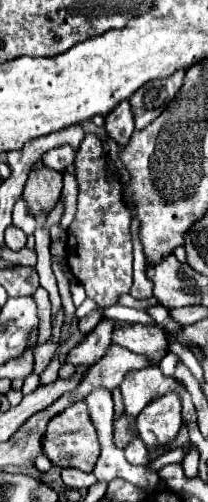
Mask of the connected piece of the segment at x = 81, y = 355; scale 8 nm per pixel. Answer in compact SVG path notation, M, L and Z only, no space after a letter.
M103 319L93 329L93 333L89 333L75 349L71 349L71 353L67 355L67 363L83 365L83 367L95 365L109 351L109 347L111 347L111 335L113 335L111 319Z

